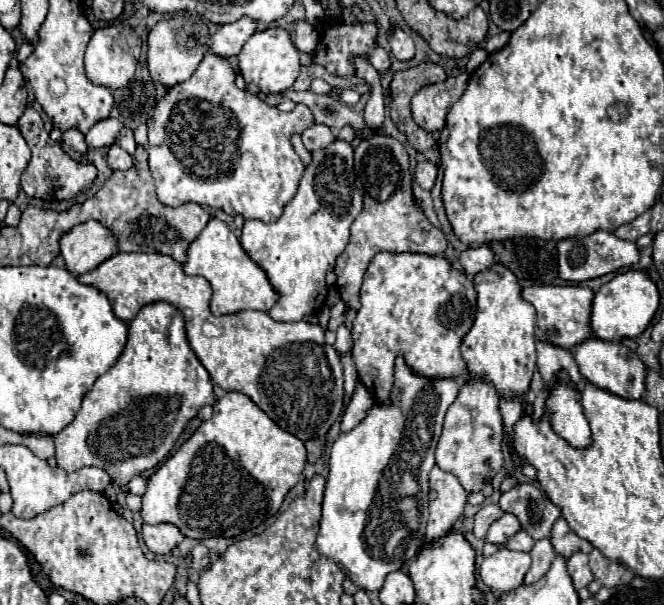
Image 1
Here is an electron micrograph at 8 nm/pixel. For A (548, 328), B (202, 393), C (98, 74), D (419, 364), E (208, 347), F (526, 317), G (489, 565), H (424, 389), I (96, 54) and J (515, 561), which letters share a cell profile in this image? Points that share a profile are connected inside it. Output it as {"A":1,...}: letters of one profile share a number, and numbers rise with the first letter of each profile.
{"A":1,"B":2,"C":3,"D":4,"E":5,"F":6,"G":7,"H":8,"I":3,"J":7}

